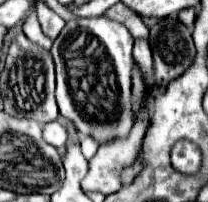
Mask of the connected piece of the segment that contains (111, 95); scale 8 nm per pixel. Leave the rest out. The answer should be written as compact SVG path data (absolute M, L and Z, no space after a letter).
M105 17L69 21L53 43L59 113L73 121L81 135L89 135L97 143L125 139L135 123L131 99L133 43L135 39L123 25Z

